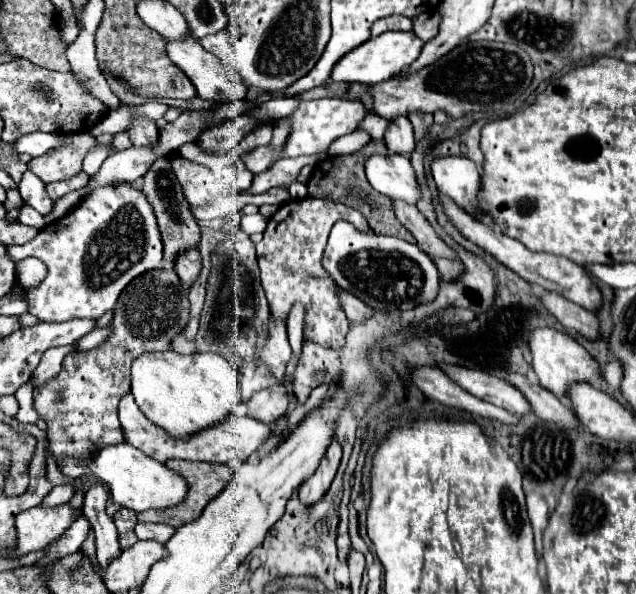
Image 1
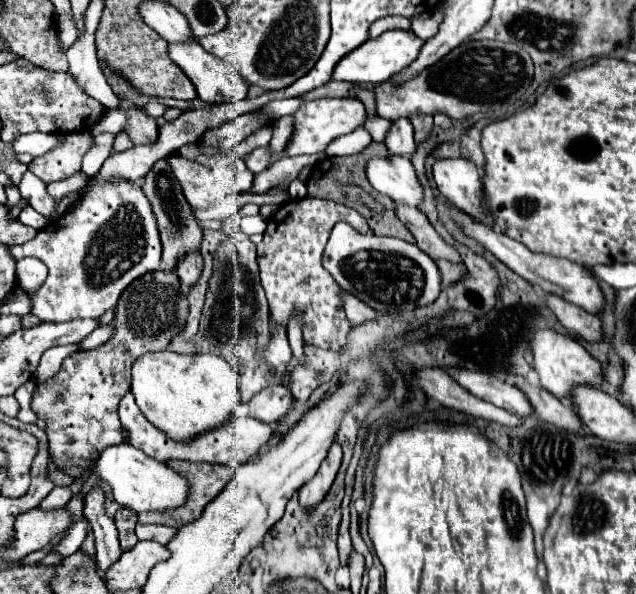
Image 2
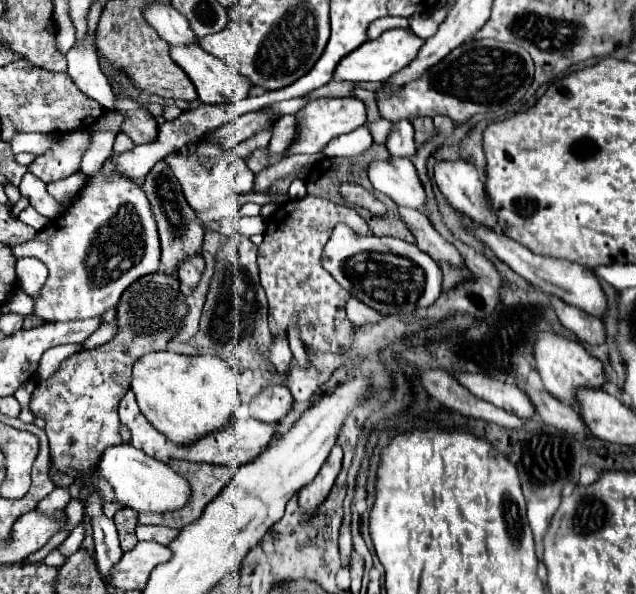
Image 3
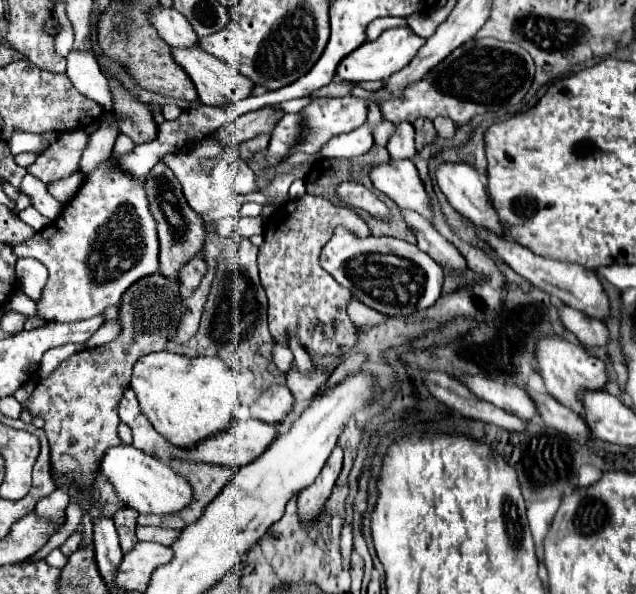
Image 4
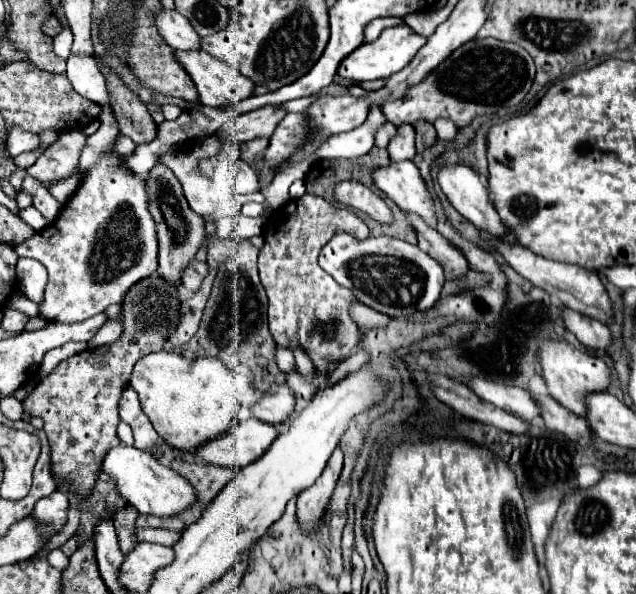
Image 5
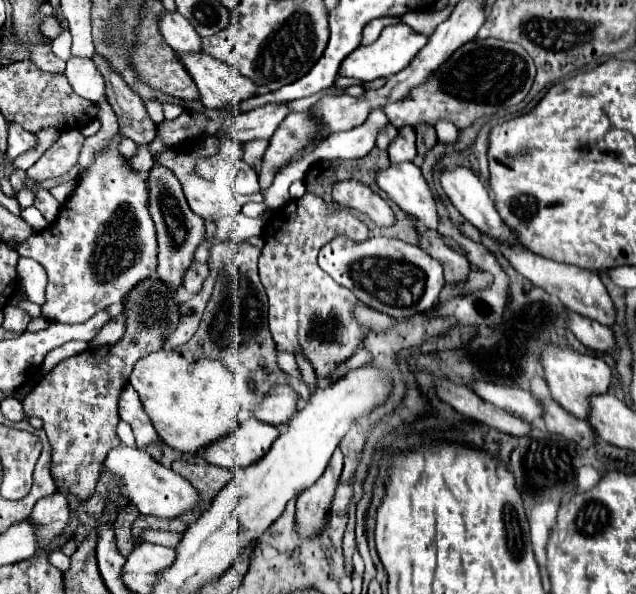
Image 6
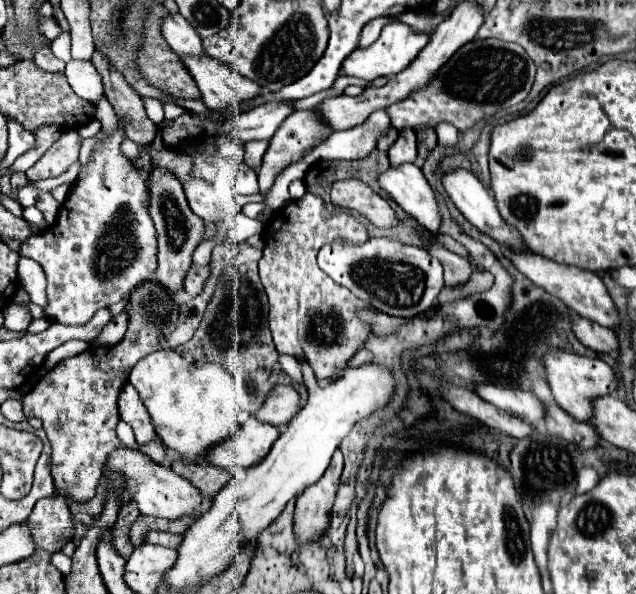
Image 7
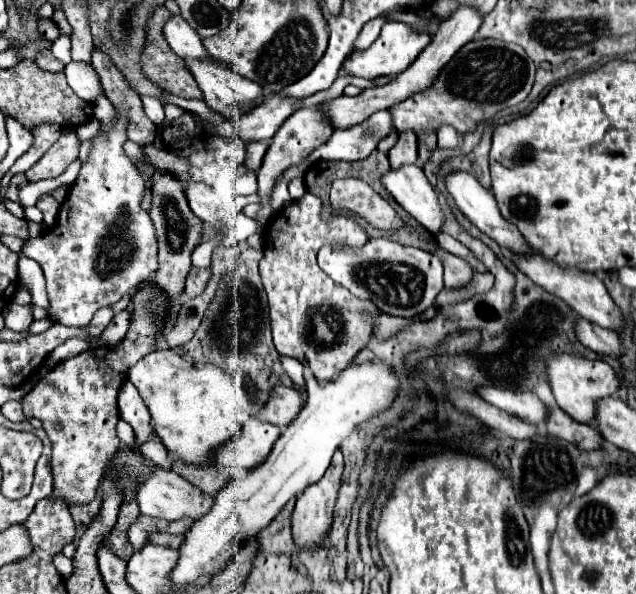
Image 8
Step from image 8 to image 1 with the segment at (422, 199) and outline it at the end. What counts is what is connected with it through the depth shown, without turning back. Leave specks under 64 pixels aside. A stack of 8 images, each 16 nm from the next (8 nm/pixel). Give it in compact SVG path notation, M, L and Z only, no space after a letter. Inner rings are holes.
M372 156L366 162L366 176L374 190L392 200L416 206L422 198L414 168L406 156Z

